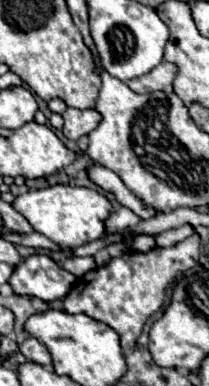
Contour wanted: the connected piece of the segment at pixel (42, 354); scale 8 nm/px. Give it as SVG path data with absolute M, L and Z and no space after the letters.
M34 336L26 338L22 344L20 344L20 352L30 360L30 362L36 362L44 368L52 368L52 356L48 352L48 348L44 344L40 344Z

